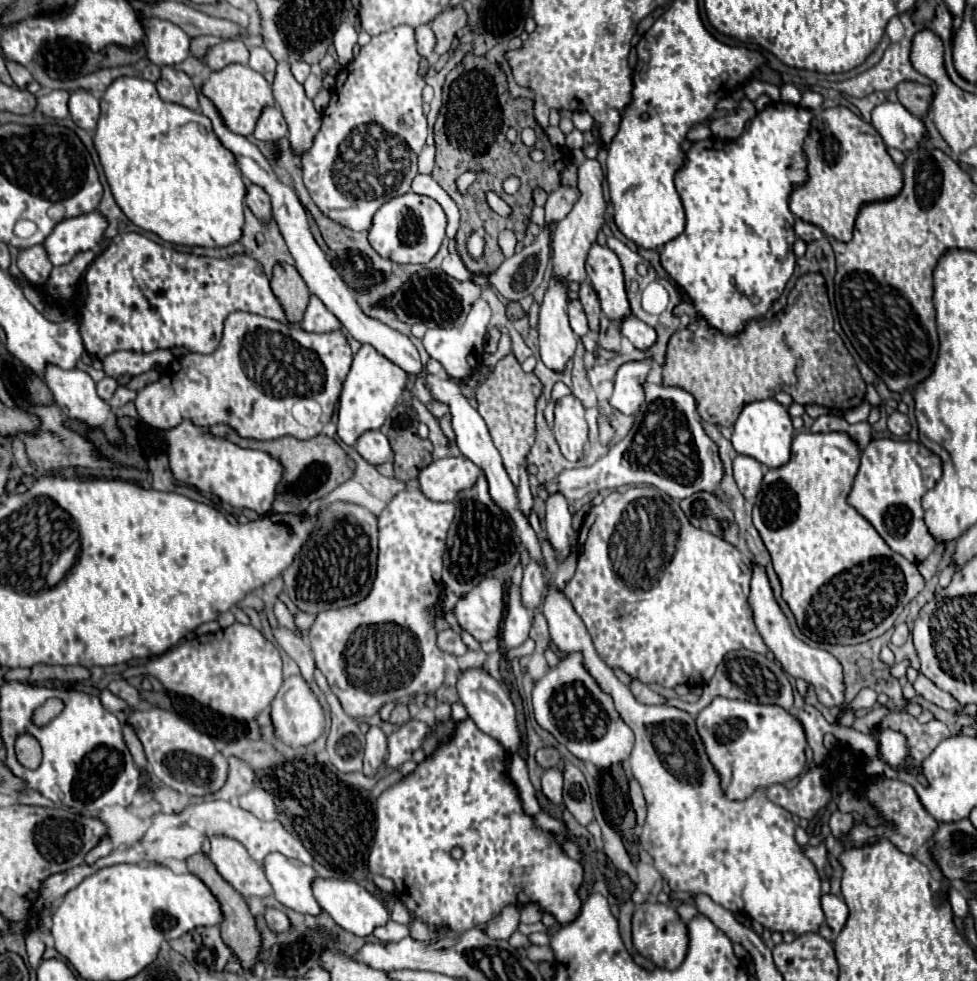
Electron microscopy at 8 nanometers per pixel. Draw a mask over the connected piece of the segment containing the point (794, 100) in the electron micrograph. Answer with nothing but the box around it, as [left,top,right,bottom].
[780,84,801,104]

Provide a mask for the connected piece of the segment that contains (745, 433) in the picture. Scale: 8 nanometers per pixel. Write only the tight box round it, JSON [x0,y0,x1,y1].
[731,398,793,468]

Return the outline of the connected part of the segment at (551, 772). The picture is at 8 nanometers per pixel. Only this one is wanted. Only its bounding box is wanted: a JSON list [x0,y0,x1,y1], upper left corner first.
[541,768,563,804]

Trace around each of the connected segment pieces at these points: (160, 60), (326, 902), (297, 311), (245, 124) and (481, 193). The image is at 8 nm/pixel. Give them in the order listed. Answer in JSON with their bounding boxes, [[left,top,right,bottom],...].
[[143,18,191,66],[313,878,389,936],[271,262,311,326],[203,64,275,136],[431,52,571,276]]

